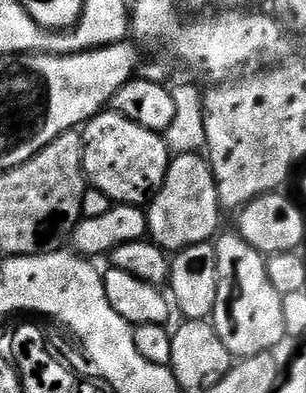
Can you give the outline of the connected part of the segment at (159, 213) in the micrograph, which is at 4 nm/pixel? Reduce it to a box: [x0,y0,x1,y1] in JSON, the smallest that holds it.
[146,152,220,254]

